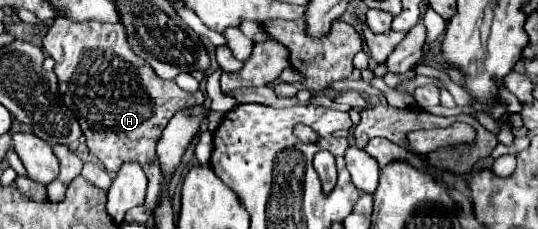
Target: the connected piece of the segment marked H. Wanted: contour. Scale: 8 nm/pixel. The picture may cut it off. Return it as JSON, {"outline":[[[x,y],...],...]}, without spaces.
{"outline":[[[57,18],[53,26],[49,28],[47,36],[43,38],[43,50],[57,62],[55,74],[59,78],[59,94],[63,98],[63,104],[69,110],[73,110],[73,114],[79,118],[89,152],[95,154],[99,162],[105,166],[105,170],[109,172],[117,172],[123,162],[141,164],[149,180],[144,205],[153,212],[159,206],[159,198],[161,198],[163,184],[165,184],[155,146],[161,138],[163,128],[179,110],[203,104],[205,100],[203,92],[201,96],[191,96],[185,90],[181,90],[173,80],[159,78],[145,60],[141,60],[139,56],[131,52],[121,24],[105,24],[105,22],[95,22],[95,20],[93,22],[71,22],[67,18]]]}

